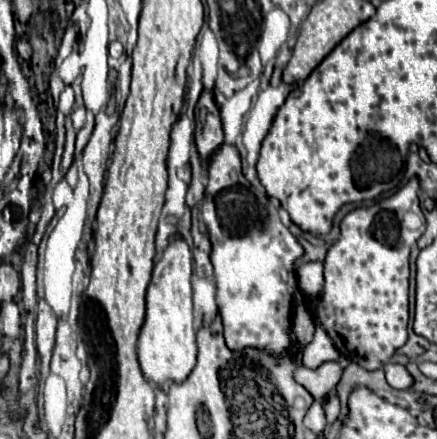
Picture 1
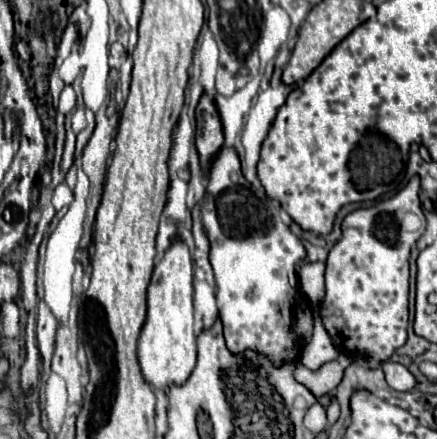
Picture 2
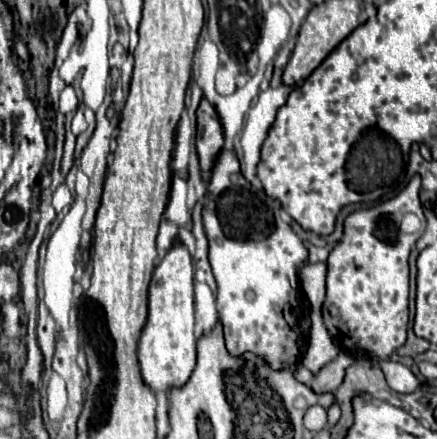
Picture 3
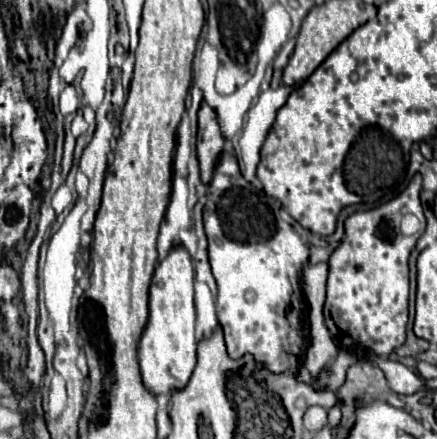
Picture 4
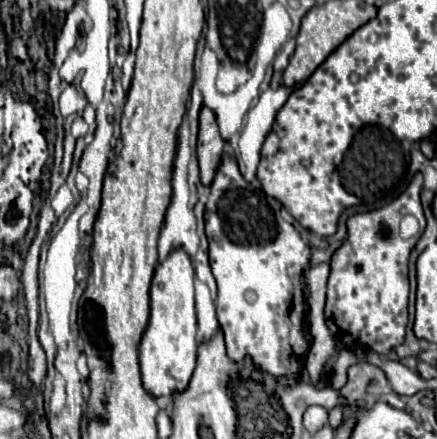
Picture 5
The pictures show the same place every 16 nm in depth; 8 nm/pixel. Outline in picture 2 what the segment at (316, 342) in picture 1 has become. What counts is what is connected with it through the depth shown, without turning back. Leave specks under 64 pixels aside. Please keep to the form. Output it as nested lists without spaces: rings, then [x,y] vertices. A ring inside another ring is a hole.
[[[314,310],[314,336],[312,340],[304,346],[304,352],[302,352],[302,364],[310,370],[318,370],[322,364],[330,362],[330,360],[336,360],[340,354],[340,350],[332,344],[328,332],[322,328],[320,324],[320,318],[318,318],[318,312]]]

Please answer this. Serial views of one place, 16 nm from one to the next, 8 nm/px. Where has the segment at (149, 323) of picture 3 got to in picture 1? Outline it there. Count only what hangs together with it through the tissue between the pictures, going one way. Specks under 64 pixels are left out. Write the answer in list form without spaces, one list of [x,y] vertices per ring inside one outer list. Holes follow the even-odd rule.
[[[180,234],[168,238],[162,258],[154,264],[146,290],[146,316],[138,334],[138,360],[144,376],[160,388],[164,382],[186,380],[196,366],[196,330],[192,314],[192,252]]]

